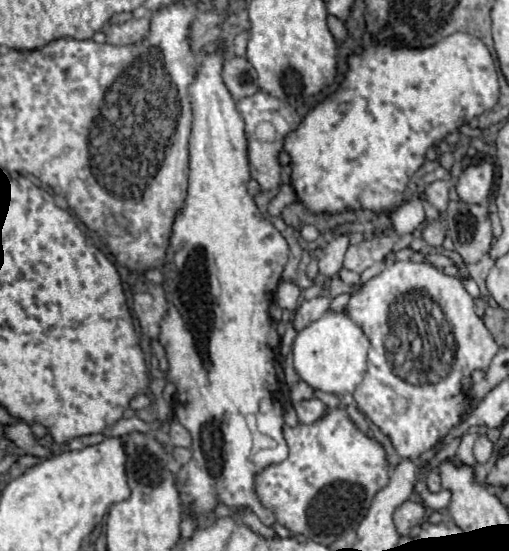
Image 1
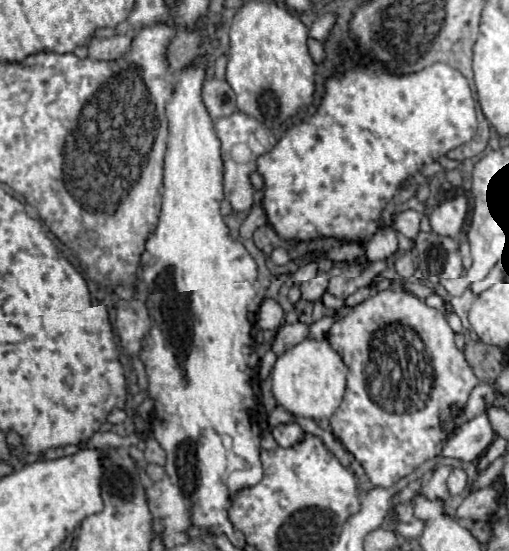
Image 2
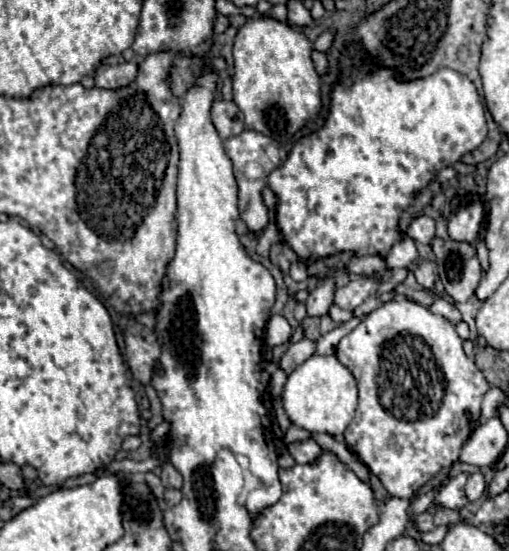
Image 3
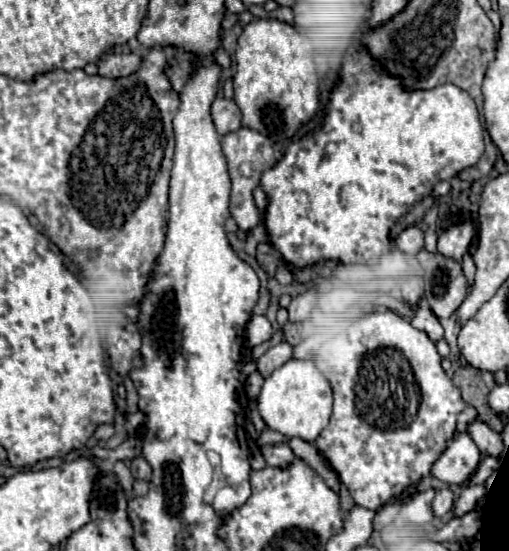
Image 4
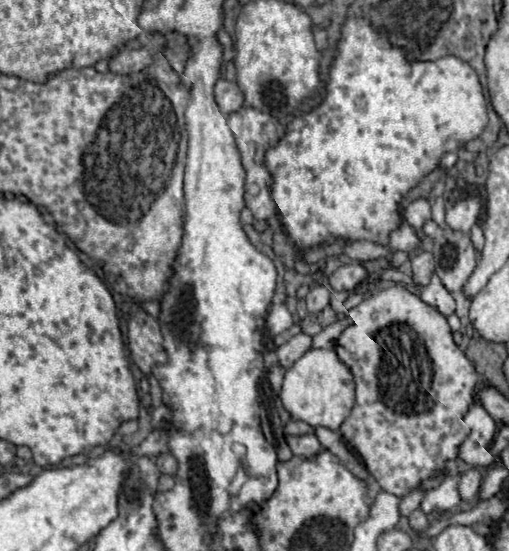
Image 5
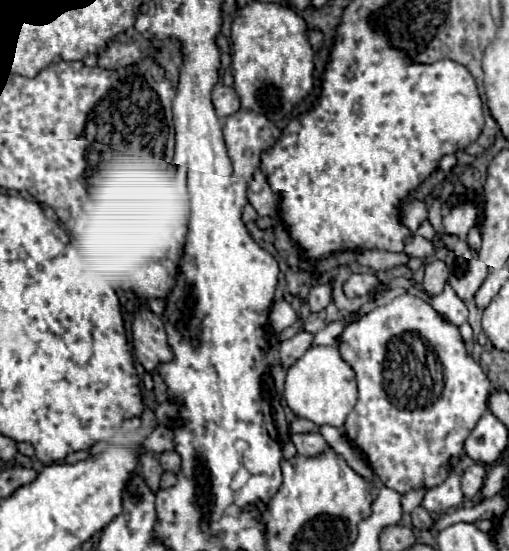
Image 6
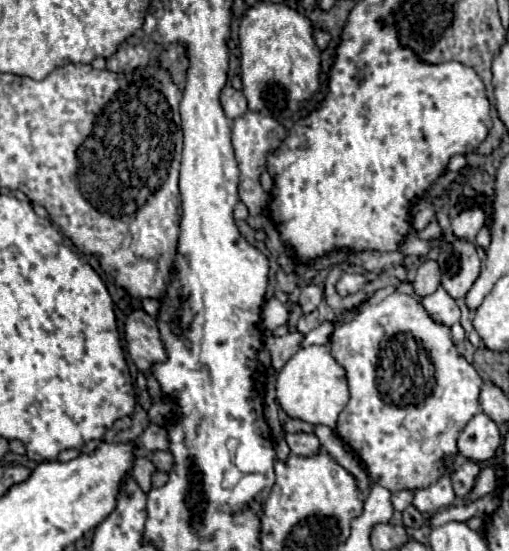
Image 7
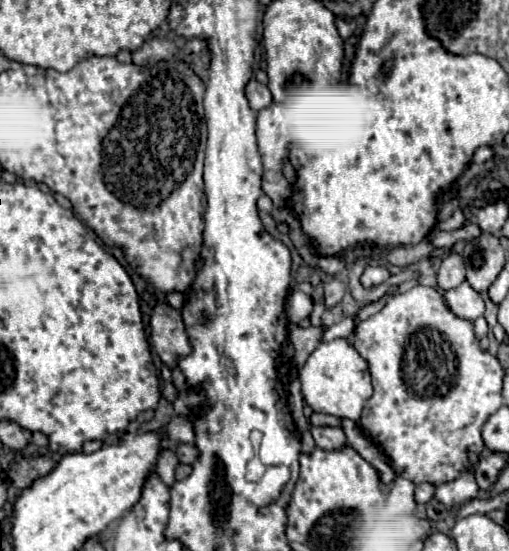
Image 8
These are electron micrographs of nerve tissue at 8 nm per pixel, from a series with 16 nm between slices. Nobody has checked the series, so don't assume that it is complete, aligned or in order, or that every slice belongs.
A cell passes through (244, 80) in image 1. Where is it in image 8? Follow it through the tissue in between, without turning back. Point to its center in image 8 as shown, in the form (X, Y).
(259, 96)

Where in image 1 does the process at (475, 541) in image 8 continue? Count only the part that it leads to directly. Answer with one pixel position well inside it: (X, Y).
(486, 521)

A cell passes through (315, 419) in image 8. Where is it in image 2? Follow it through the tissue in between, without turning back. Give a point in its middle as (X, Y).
(278, 416)

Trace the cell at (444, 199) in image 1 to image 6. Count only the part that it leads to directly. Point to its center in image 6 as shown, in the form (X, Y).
(416, 214)

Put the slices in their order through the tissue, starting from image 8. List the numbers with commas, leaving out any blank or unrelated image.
8, 7, 6, 5, 4, 3, 2, 1

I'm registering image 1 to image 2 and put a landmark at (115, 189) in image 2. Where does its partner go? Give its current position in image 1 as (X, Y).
(142, 174)

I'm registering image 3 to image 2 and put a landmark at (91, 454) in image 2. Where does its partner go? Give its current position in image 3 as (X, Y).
(108, 482)

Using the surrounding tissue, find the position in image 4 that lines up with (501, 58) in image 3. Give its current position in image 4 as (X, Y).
(503, 77)

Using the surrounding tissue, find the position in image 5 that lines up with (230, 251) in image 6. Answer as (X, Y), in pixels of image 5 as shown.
(227, 254)

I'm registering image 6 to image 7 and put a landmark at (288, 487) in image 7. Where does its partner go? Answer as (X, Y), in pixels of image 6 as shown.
(296, 489)

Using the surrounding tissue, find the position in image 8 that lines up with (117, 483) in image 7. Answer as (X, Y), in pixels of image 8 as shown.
(141, 475)

